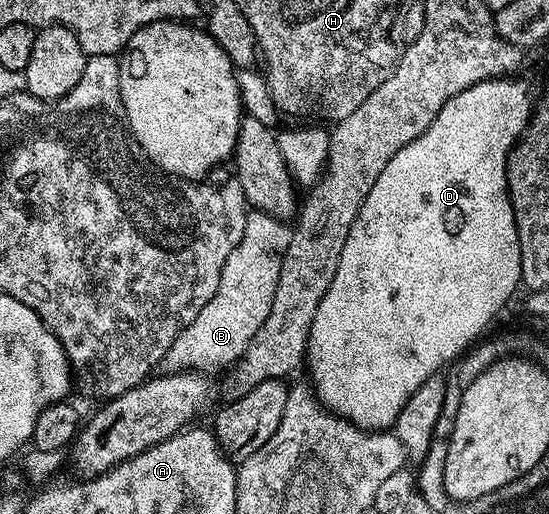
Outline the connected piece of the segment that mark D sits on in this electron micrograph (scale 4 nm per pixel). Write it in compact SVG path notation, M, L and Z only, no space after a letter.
M509 77L485 78L480 84L472 84L472 88L468 88L464 92L452 96L452 100L448 100L448 104L444 104L444 108L440 108L436 120L432 120L432 124L428 124L428 128L425 132L420 136L416 136L416 140L412 140L412 144L404 144L404 148L400 148L400 152L396 152L396 156L392 156L392 160L388 160L388 165L385 166L384 172L380 172L380 176L376 176L376 184L372 184L372 192L368 192L364 204L360 208L360 212L352 224L352 232L348 232L348 240L344 240L344 252L340 252L340 264L336 268L336 276L332 280L332 284L328 284L328 292L324 292L324 300L320 300L320 308L316 308L316 316L312 320L312 332L308 336L304 366L305 369L310 369L308 378L314 387L315 394L318 396L318 401L321 402L331 414L336 414L339 418L346 418L353 426L358 426L362 430L372 430L375 432L389 431L394 425L396 416L400 416L400 408L404 408L408 396L412 396L412 392L416 392L416 388L420 388L420 384L424 384L424 380L428 380L434 374L439 373L439 371L443 369L441 366L445 366L445 368L449 367L455 359L465 355L467 351L471 349L472 343L483 337L482 329L484 329L485 326L505 308L506 301L514 294L514 289L519 289L522 281L520 240L518 239L518 233L516 232L516 220L514 219L514 213L512 212L510 194L506 190L506 161L510 155L511 148L515 146L518 143L518 139L526 133L526 128L530 124L532 97L530 98L530 86L528 83L510 81L514 80L511 80Z

